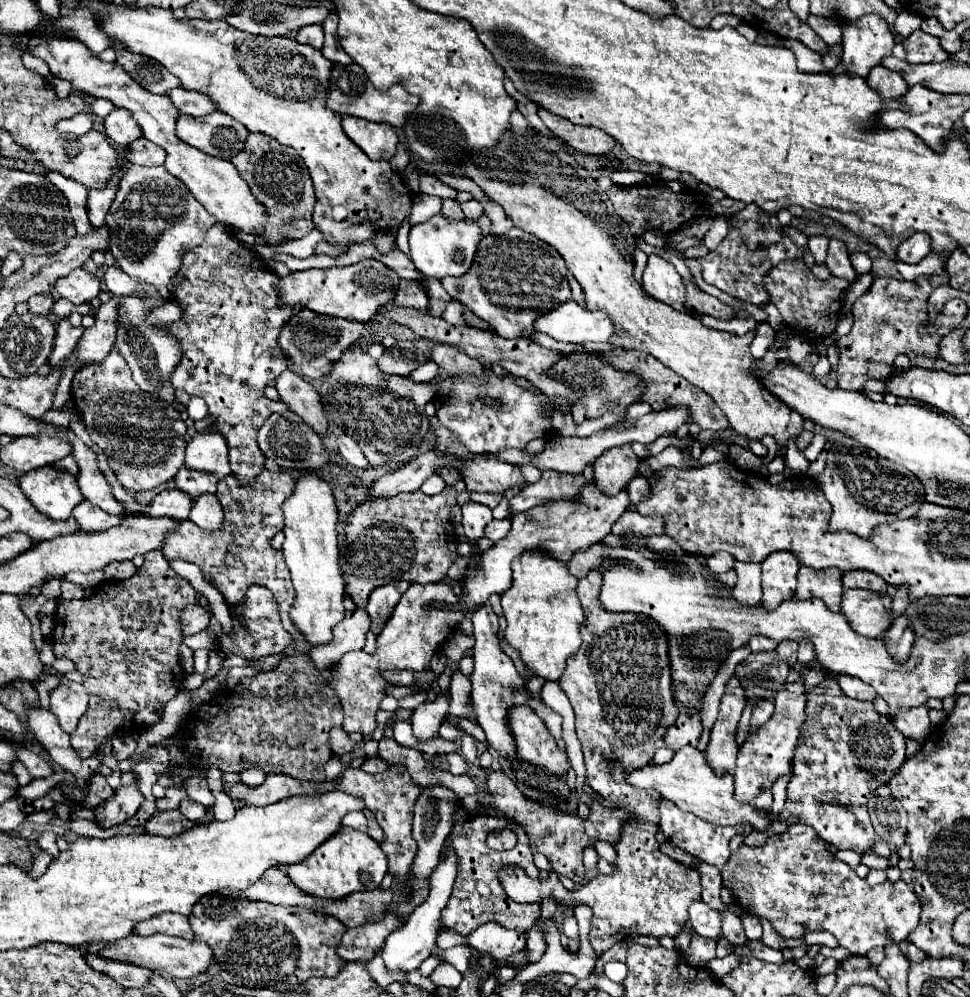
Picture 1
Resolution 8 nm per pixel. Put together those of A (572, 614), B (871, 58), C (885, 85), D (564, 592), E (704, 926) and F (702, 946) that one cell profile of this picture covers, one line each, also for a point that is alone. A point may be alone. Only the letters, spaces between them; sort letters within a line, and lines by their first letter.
A D
B
C
E
F

